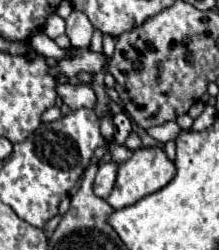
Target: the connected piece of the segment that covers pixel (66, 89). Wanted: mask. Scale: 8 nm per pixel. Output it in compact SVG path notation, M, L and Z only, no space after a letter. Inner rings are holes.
M56 83L56 93L70 109L94 109L96 95L88 85L70 85L70 83Z

